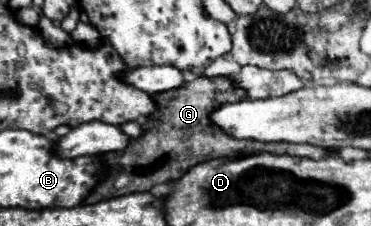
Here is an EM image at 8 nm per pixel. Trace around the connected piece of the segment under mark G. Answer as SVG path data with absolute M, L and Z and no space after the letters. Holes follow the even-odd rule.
M200 76L200 78L184 84L178 90L170 90L170 92L162 92L162 94L154 96L154 100L160 106L158 112L154 114L154 118L158 118L158 122L154 122L154 126L148 126L148 134L138 142L132 140L126 150L110 152L110 154L102 156L102 160L110 168L110 176L86 198L86 202L96 204L100 200L108 200L114 196L124 196L124 194L132 194L132 192L148 192L156 184L166 184L166 182L178 180L184 174L184 170L194 166L194 162L190 162L192 158L200 162L200 160L212 160L212 158L238 158L238 156L250 156L256 152L270 152L270 154L308 156L308 158L318 160L318 158L326 156L328 152L332 152L332 150L318 148L312 144L236 140L236 138L228 136L222 128L216 128L214 124L210 124L210 114L220 106L214 98L226 98L226 102L240 102L248 96L246 96L244 88L236 88L236 84L232 84L232 78L228 78L228 76L216 76L216 78ZM120 176L128 176L126 186L116 186L116 180Z

